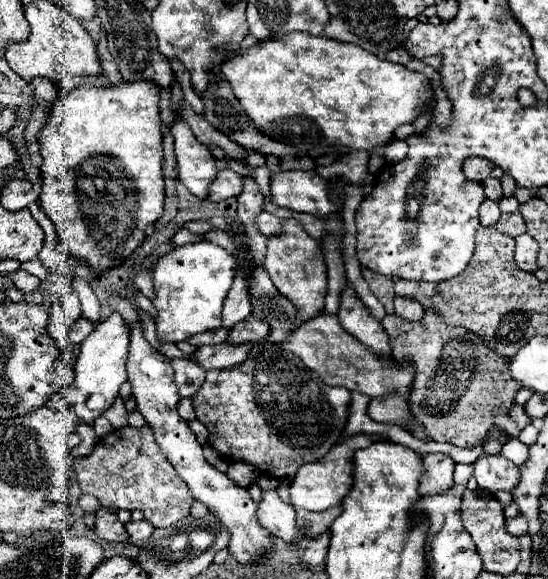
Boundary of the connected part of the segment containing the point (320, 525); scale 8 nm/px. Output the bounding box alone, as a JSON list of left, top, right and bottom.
[296,506,342,538]

